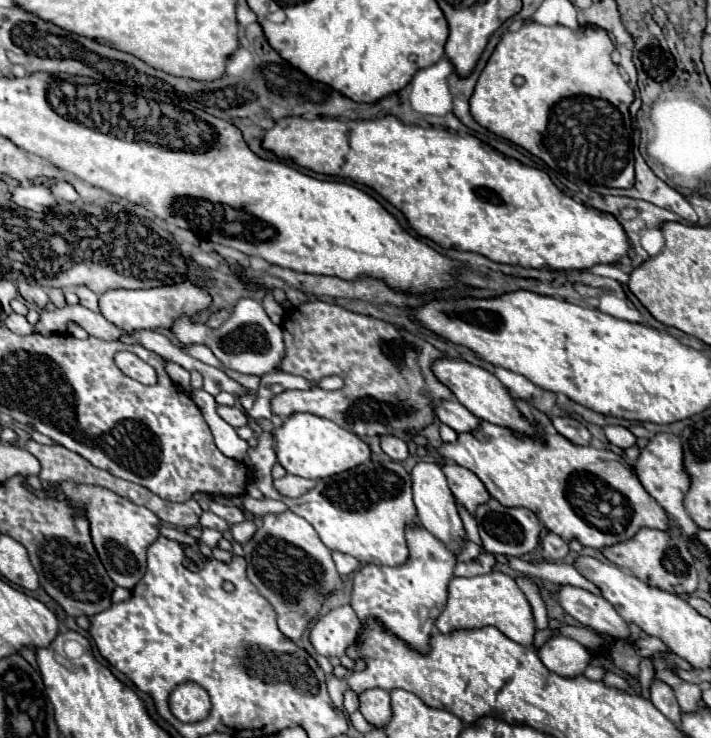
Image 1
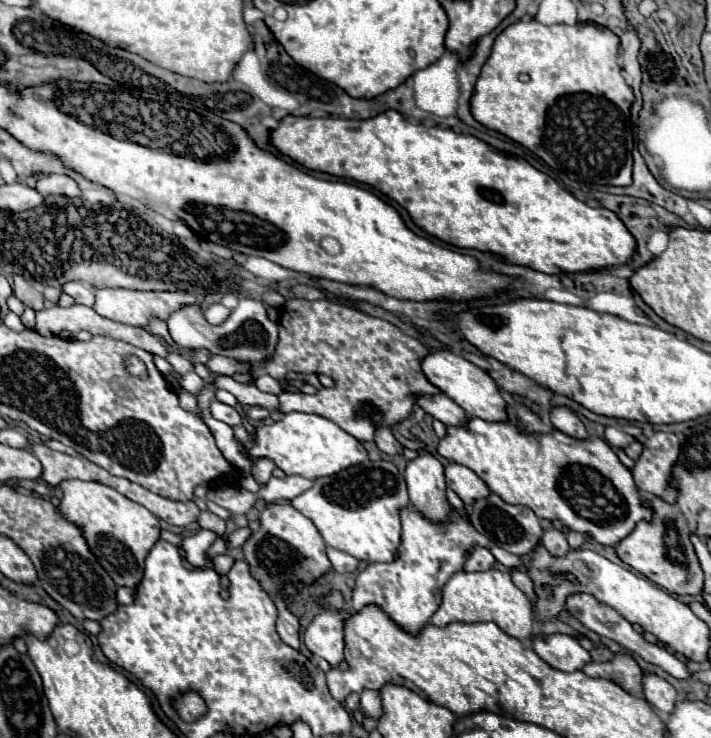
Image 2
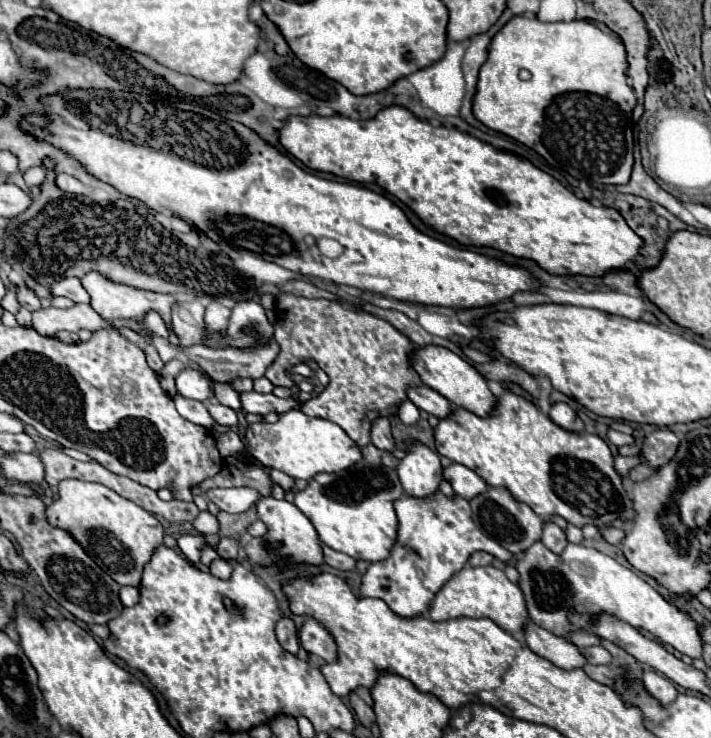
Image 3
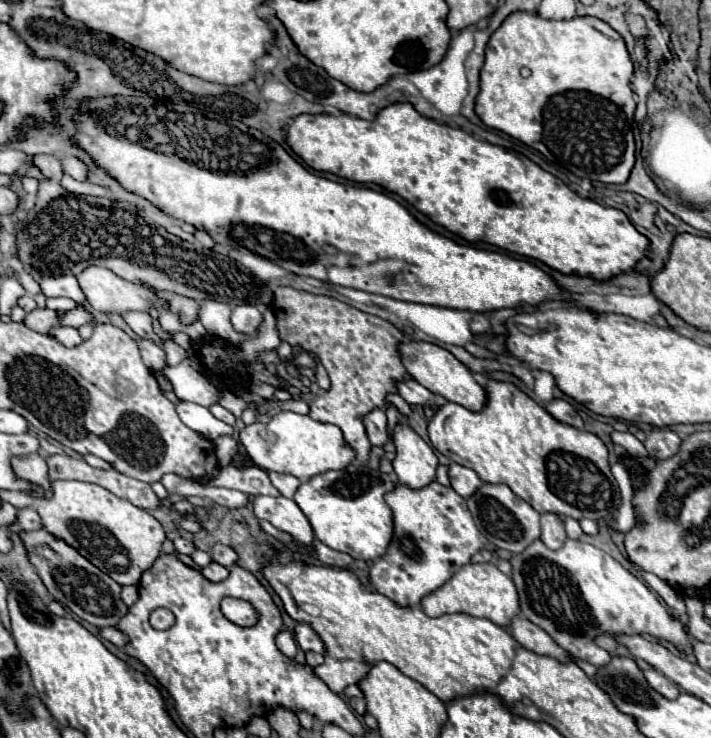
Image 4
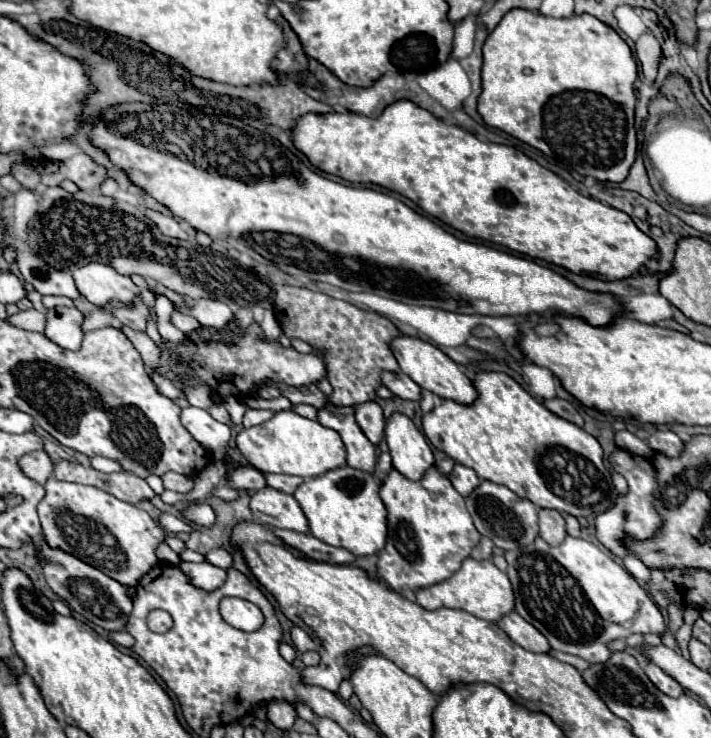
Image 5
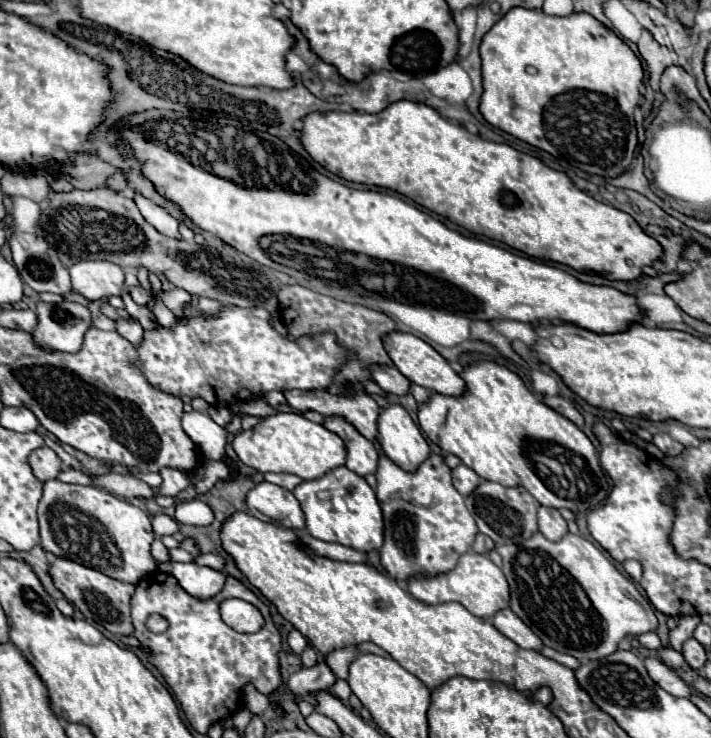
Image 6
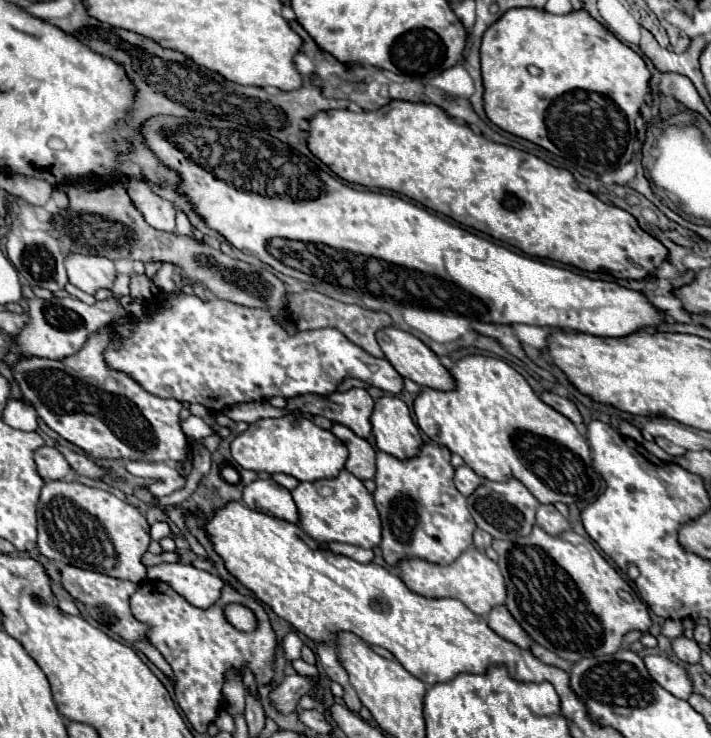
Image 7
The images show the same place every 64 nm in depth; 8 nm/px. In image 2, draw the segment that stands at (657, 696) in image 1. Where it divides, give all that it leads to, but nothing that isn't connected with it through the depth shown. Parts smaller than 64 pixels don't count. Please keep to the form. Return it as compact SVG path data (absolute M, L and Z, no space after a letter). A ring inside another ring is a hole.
M646 674L642 678L644 684L644 698L660 712L660 714L670 714L674 710L674 702L678 698L676 688L660 678L658 674Z

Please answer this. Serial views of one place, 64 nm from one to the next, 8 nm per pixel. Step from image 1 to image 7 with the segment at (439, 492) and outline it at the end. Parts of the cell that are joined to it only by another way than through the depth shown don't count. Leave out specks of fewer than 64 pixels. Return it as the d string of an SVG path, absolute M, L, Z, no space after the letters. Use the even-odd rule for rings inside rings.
M396 396L374 400L370 424L378 450L390 452L392 456L414 456L414 452L418 452L418 444L422 444L408 406Z

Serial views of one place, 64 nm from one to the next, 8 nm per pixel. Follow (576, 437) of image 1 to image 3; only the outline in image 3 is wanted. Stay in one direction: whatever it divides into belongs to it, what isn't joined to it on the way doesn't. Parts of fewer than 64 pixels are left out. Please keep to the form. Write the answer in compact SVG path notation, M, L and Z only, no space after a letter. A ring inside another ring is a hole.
M556 402L550 408L548 414L556 424L562 424L562 428L570 428L572 432L582 432L584 430L584 422L576 416L576 412L566 404L566 402Z

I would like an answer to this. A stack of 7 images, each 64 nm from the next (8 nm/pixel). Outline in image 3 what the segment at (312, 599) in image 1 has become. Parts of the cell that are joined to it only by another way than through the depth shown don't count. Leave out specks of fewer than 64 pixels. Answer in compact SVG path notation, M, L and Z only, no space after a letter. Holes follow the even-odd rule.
M260 498L256 502L258 518L268 526L268 534L262 538L252 538L246 546L248 558L258 566L270 566L278 564L284 566L288 562L308 562L308 564L322 564L322 548L320 538L312 526L312 522L288 500L276 500L276 498ZM282 618L278 624L276 624L276 638L280 642L280 646L290 652L290 654L296 654L300 644L298 644L298 638L296 638L296 626L290 618Z

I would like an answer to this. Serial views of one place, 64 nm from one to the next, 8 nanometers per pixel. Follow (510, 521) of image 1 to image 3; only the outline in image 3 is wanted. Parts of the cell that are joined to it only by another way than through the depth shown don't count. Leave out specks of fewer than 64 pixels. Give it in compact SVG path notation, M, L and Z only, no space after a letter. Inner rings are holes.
M488 486L486 492L470 500L470 508L474 524L478 524L478 530L486 532L486 536L490 536L494 542L498 542L512 554L526 552L526 548L530 548L530 544L534 544L542 536L542 518L528 504L514 500L514 496L506 488Z

